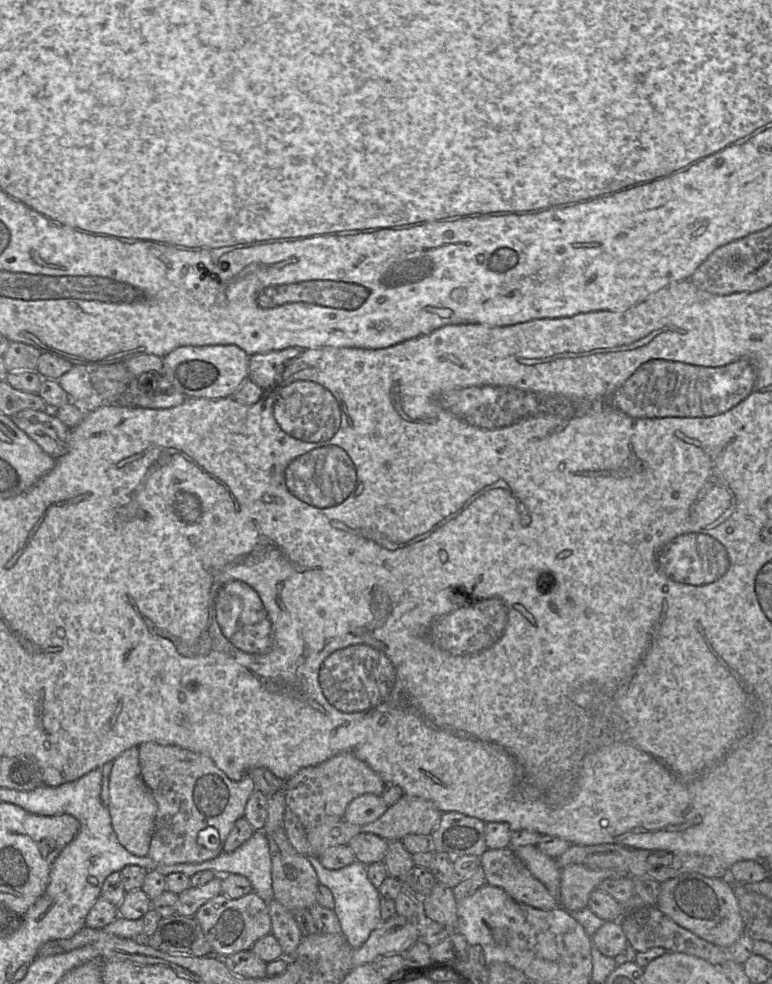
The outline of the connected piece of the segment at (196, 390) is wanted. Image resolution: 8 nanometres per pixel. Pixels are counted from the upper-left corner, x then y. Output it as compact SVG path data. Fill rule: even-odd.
M234 344L181 346L163 357L162 375L188 397L231 397L249 378L249 359L250 356Z

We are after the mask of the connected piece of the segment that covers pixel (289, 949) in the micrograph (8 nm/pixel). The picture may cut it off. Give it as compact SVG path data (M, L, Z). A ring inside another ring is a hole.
M277 900L267 902L267 906L271 918L271 934L279 942L283 950L283 957L291 957L303 937L302 932L292 912Z

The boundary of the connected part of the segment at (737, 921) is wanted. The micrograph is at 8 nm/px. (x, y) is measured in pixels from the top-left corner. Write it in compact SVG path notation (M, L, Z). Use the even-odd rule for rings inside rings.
M683 873L660 884L657 908L681 927L722 948L733 945L744 934L744 923L734 888L727 879L709 878L699 873Z

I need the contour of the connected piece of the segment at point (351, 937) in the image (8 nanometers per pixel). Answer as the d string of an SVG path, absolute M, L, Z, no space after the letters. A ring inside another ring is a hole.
M309 856L309 859L316 871L319 883L332 892L335 902L333 911L338 917L343 936L353 949L359 948L382 922L380 914L381 896L367 876L367 865L356 860L348 866L331 870L319 862L318 856Z

